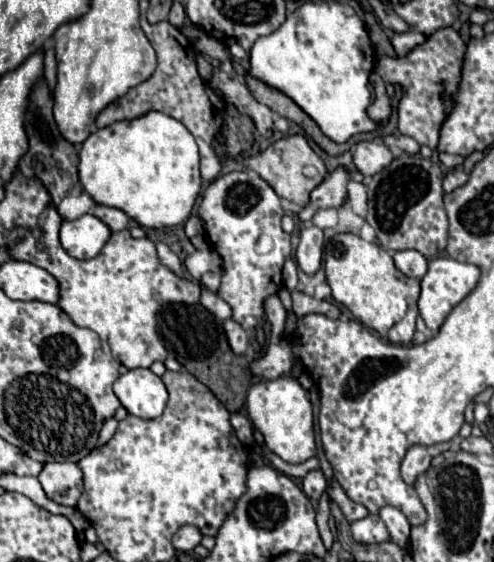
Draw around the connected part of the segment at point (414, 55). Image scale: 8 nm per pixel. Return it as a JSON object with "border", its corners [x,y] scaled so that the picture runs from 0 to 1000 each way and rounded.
{"border":[[[891,50],[874,64],[862,68],[858,78],[838,85],[818,103],[765,100],[761,128],[789,149],[814,149],[818,171],[806,189],[806,231],[810,238],[834,242],[846,256],[862,256],[883,267],[891,224],[915,189],[915,178],[899,178],[903,167],[919,167],[931,146],[935,103],[943,93],[943,78],[927,64],[919,50]]]}

